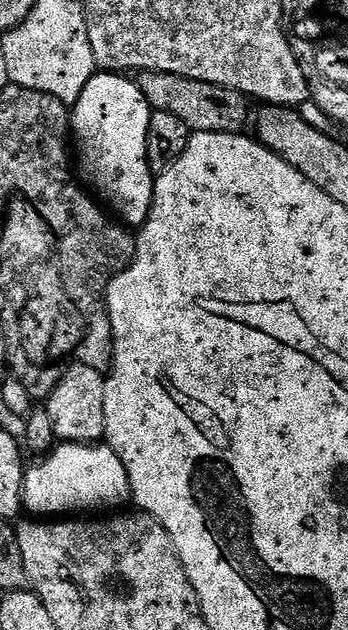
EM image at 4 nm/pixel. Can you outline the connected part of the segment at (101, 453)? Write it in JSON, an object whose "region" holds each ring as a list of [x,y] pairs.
{"region":[[[61,443],[28,466],[25,471],[24,508],[41,519],[62,515],[85,515],[88,509],[113,511],[130,500],[129,476],[115,451],[107,443],[71,445]]]}

